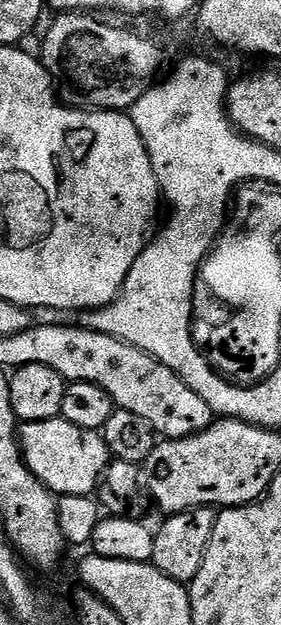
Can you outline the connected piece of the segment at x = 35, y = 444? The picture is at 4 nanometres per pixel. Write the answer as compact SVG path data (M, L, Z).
M61 417L23 424L19 428L18 438L30 473L34 473L42 485L50 488L53 495L91 496L99 488L104 470L110 462L108 446L101 432L70 425L70 421Z

